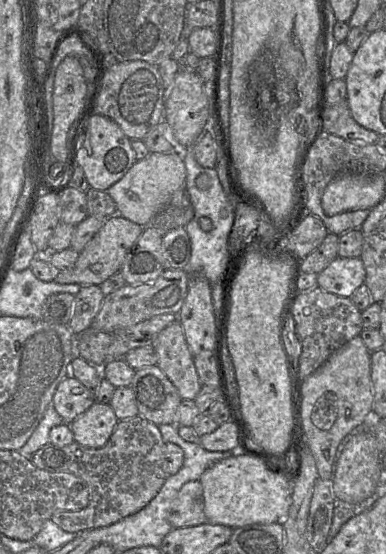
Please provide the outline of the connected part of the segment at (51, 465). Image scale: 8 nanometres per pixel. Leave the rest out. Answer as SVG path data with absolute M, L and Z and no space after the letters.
M138 414L118 421L108 442L101 448L88 448L75 441L65 446L52 443L43 446L31 457L36 467L47 472L72 473L86 483L90 492L90 501L85 508L78 511L57 510L51 520L64 531L78 534L84 530L108 527L143 509L157 495L168 477L162 469L164 444L158 426Z

